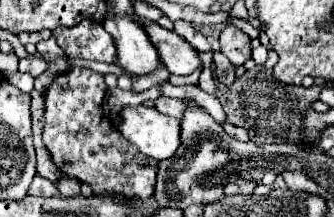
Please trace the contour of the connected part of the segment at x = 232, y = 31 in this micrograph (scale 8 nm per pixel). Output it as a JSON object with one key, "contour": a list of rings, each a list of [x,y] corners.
{"contour":[[[233,24],[225,26],[219,42],[221,42],[221,52],[231,60],[233,66],[241,66],[251,58],[251,38]]]}

